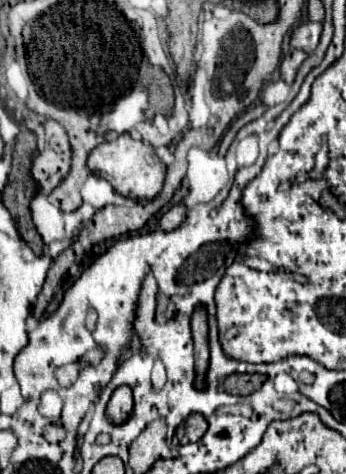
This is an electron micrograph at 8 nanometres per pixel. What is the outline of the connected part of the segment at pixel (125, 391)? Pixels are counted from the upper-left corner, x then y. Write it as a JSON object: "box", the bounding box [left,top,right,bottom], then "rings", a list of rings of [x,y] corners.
{"box":[106,386,133,426],"rings":[[[120,386],[114,390],[110,402],[108,402],[108,408],[106,408],[106,414],[108,414],[108,420],[116,426],[124,424],[132,412],[133,401],[133,392],[128,386]]]}

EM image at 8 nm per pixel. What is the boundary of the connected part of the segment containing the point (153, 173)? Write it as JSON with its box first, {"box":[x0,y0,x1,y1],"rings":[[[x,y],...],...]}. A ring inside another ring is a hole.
{"box":[88,134,166,198],"rings":[[[122,134],[96,146],[88,156],[88,168],[92,174],[108,180],[118,194],[130,198],[156,198],[162,192],[166,178],[166,166],[156,156],[154,148],[150,144],[144,144],[142,140],[134,140],[130,134]]]}

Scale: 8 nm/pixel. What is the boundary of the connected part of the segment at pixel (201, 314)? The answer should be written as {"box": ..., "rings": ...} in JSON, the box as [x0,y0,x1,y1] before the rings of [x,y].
{"box":[192,306,208,388],"rings":[[[198,306],[192,314],[192,330],[194,330],[194,352],[196,352],[196,386],[200,388],[204,384],[204,374],[208,366],[208,320],[206,320],[206,310]]]}

